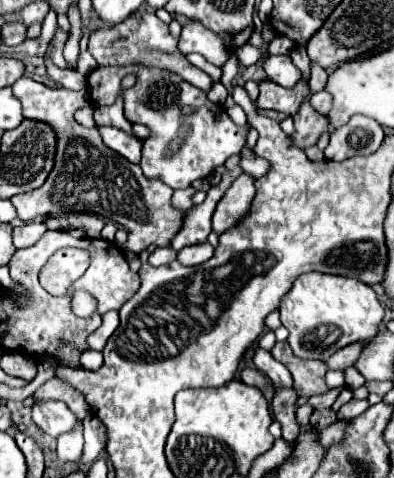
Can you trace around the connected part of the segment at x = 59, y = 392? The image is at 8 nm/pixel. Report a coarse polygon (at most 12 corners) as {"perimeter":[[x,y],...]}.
{"perimeter":[[59,377],[33,393],[37,403],[63,401],[79,419],[91,413],[85,397]]}

